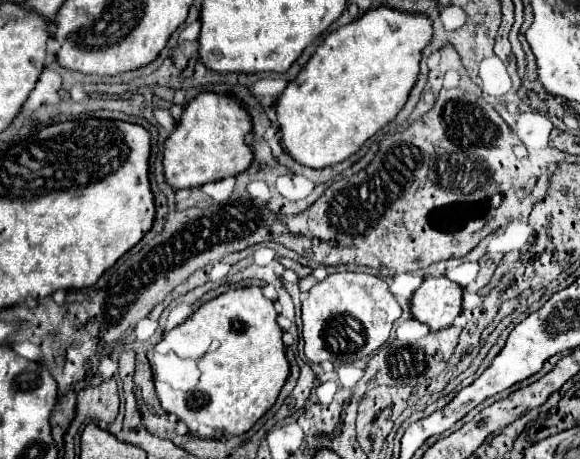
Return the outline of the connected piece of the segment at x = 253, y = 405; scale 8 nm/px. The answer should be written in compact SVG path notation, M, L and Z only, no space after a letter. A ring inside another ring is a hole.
M260 287L232 289L200 305L182 325L164 333L162 341L148 351L148 361L162 409L186 423L190 435L214 439L242 435L252 429L252 425L276 403L290 373L274 303L262 295Z

